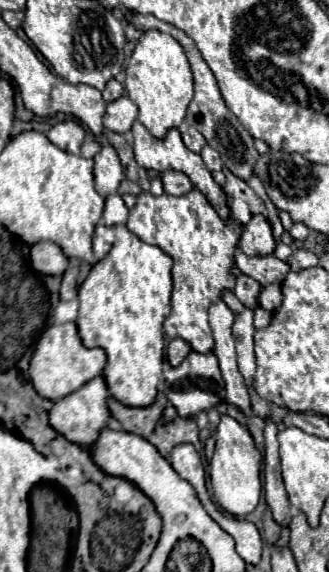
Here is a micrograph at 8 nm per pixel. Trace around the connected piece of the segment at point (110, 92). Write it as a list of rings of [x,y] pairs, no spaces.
[[[111,79],[111,81],[107,83],[107,87],[103,89],[103,99],[109,103],[109,101],[115,101],[115,99],[119,99],[123,93],[125,93],[123,85],[121,85],[117,79]]]

